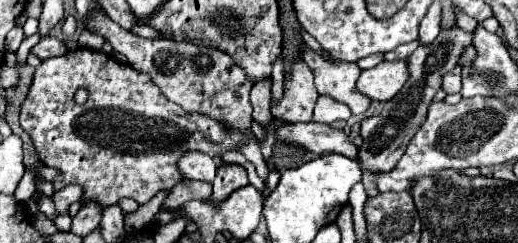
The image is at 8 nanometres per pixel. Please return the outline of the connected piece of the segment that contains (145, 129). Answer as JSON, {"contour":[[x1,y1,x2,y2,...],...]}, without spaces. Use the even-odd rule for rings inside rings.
{"contour":[[76,48,64,56,46,58,34,72,34,80,30,92,20,108,20,126,30,134,38,158,44,166,54,166,62,170,54,180,54,188,60,190,68,184,80,184,84,188,84,200,96,200,104,208,116,204,120,198,132,198,138,204,146,204,160,190,170,190,180,182,180,172,176,172,176,160,180,152,188,152,186,148,196,148,208,152,214,158,220,158,224,150,238,150,232,144,232,136,216,124,216,120,208,120,208,116,188,114,178,104,170,102,152,80,136,72,132,66,124,62,116,62,104,52],[78,88,88,90,88,100,84,104,74,102,74,94]]}

